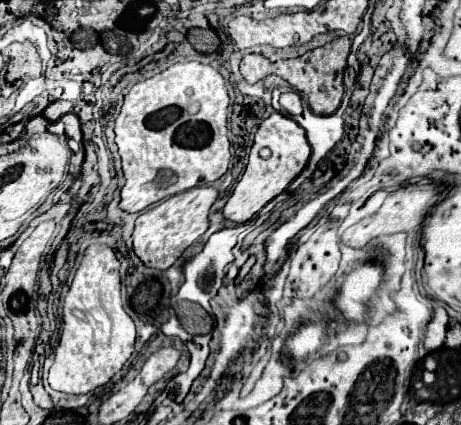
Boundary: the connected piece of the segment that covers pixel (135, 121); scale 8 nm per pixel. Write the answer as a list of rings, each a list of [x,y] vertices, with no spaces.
[[[187,60],[173,64],[149,80],[137,82],[125,96],[121,112],[115,120],[115,142],[125,174],[119,208],[125,212],[143,212],[179,192],[219,180],[227,172],[231,160],[227,140],[227,110],[229,94],[225,90],[223,76],[209,64]]]

